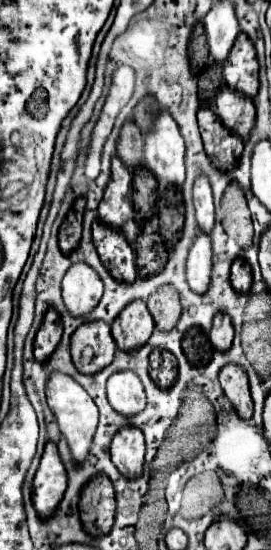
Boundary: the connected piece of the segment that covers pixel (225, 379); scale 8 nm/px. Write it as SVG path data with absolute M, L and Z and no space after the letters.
M228 363L220 369L218 379L220 379L220 385L222 385L226 397L232 401L236 413L242 419L250 419L252 417L252 397L250 397L246 369L240 365Z

